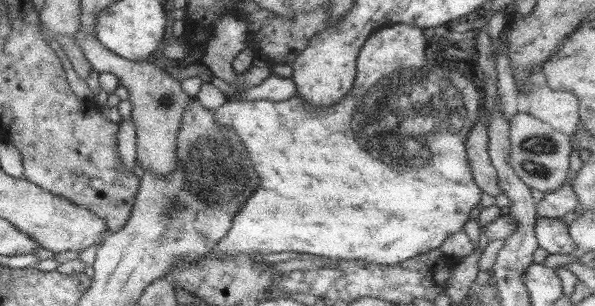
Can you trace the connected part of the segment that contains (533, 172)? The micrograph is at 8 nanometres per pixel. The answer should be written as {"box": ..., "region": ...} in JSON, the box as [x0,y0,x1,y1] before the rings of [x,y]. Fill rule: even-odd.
{"box":[508,112,572,192],"region":[[[518,112],[509,119],[510,156],[508,162],[517,177],[527,187],[542,192],[552,192],[566,182],[569,173],[569,153],[572,151],[570,135],[553,129],[549,123],[532,115]]]}

